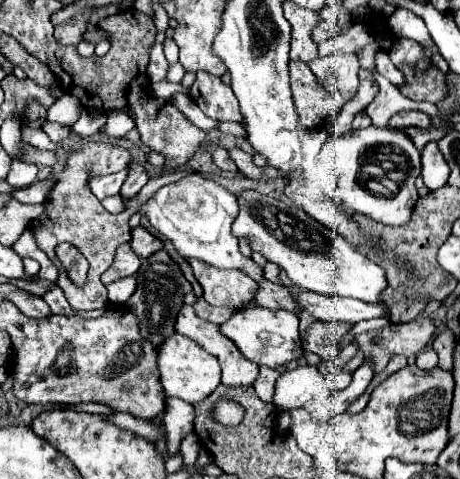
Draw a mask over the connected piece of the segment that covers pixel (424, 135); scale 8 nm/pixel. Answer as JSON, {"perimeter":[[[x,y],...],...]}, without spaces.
{"perimeter":[[[408,127],[406,131],[404,131],[412,141],[414,141],[414,145],[416,145],[416,149],[422,149],[428,141],[438,141],[442,135],[444,135],[444,131],[438,131],[438,129],[434,129],[434,127],[430,127],[430,129],[418,129],[418,127]]]}

